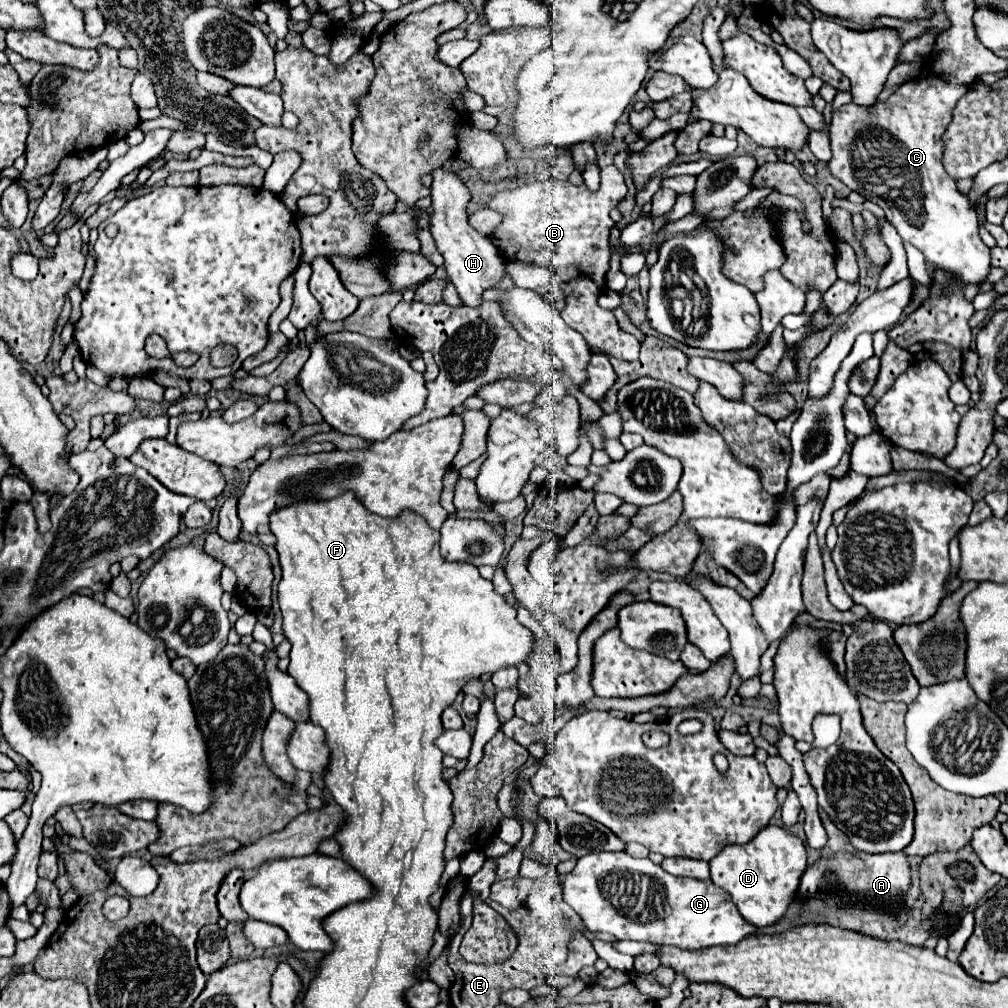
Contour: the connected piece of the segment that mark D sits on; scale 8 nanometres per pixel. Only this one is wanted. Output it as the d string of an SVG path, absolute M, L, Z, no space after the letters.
M767 826L743 846L725 846L709 864L711 880L731 894L741 916L749 924L765 928L777 924L795 900L801 876L807 868L807 854L803 842L789 830Z

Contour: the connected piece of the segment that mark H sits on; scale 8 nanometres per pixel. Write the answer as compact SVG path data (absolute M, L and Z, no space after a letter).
M435 170L433 172L431 198L433 198L433 216L431 216L431 228L429 230L437 242L439 252L445 258L443 266L447 270L447 276L449 276L451 284L457 288L457 294L463 300L463 304L477 308L483 302L481 294L487 288L497 286L507 276L505 260L497 252L497 248L489 242L489 238L485 238L483 234L479 234L477 230L473 230L469 226L465 208L471 200L471 194L469 194L467 186L459 180L457 174L445 172L445 170Z

